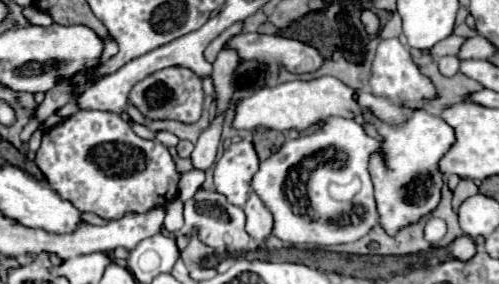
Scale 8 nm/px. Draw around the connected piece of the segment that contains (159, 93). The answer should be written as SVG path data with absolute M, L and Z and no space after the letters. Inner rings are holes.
M183 66L163 68L137 82L129 92L129 102L149 120L179 120L183 124L195 124L203 110L201 78Z

